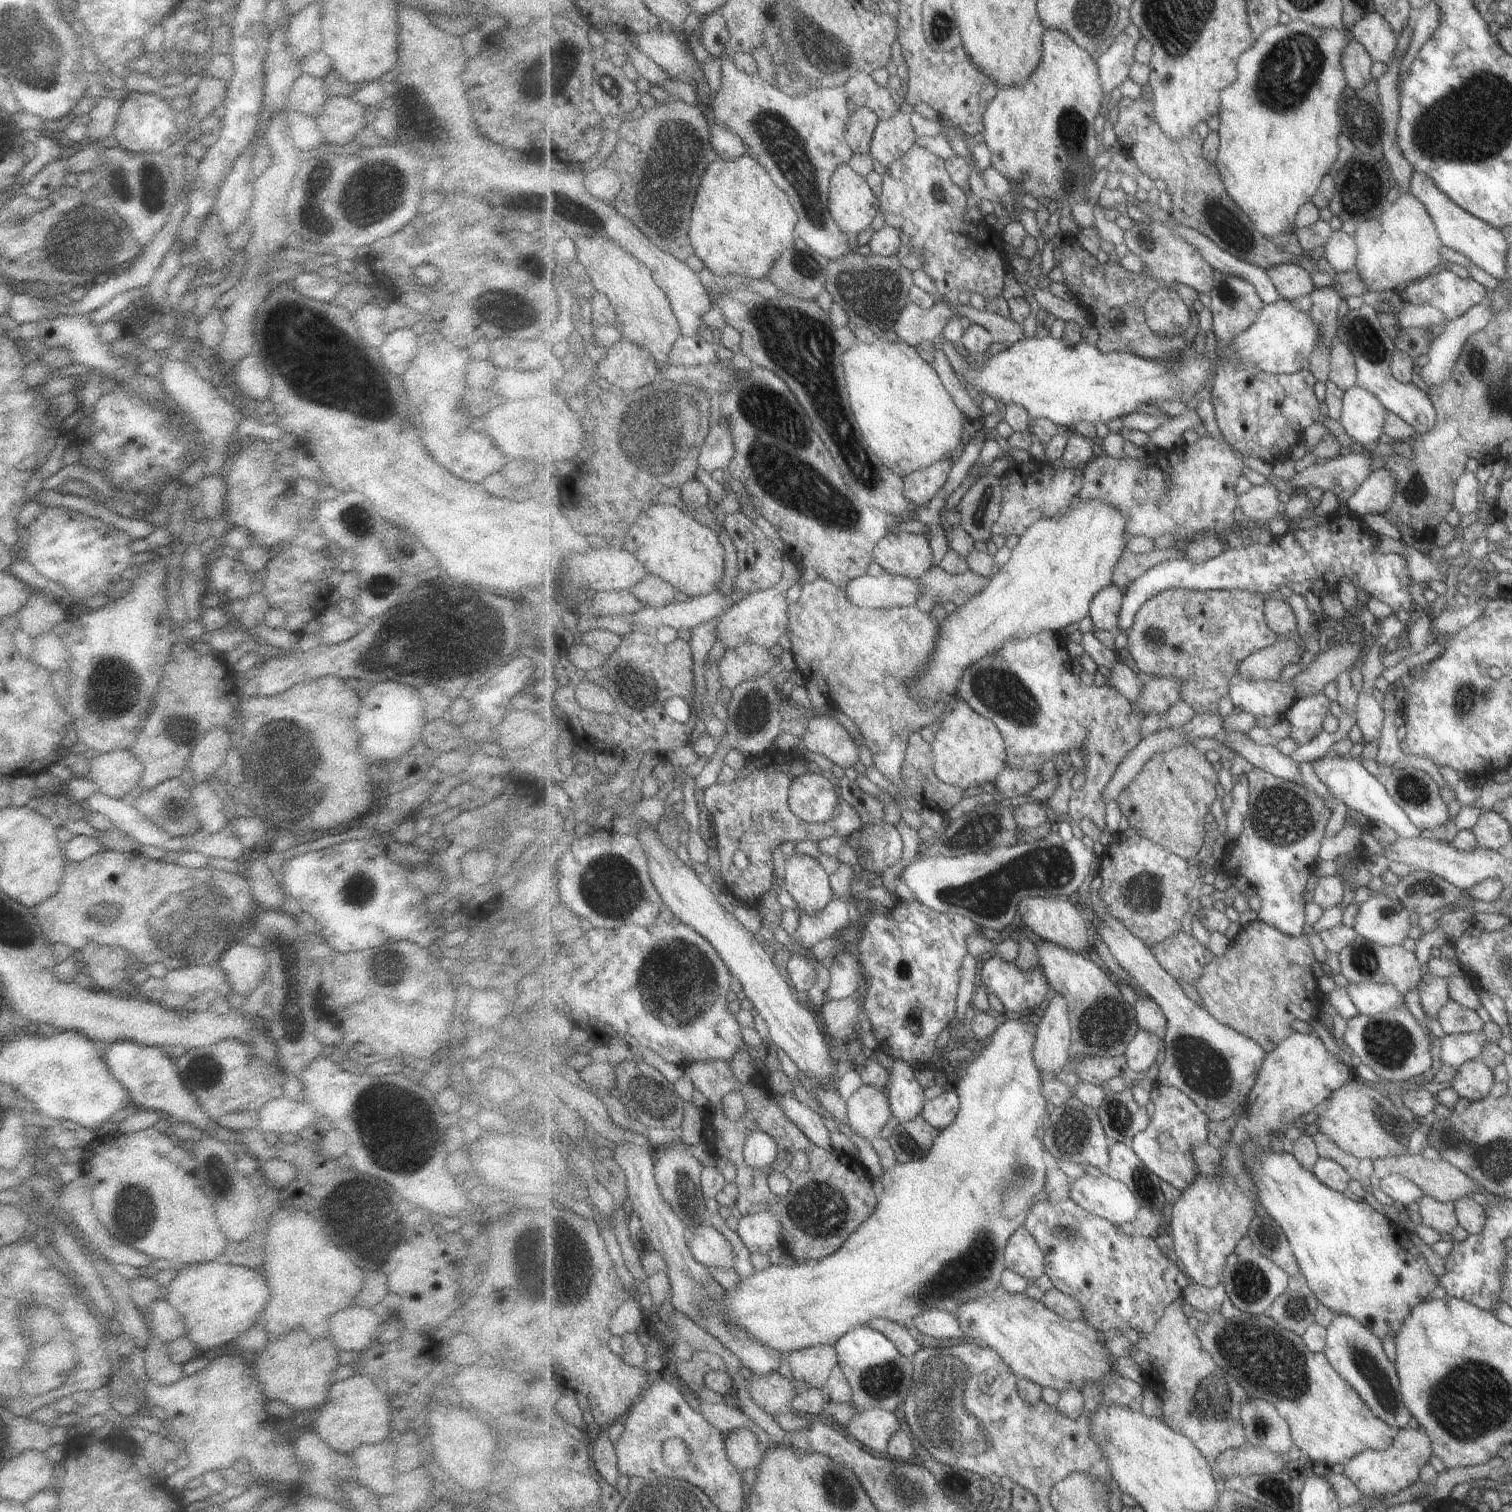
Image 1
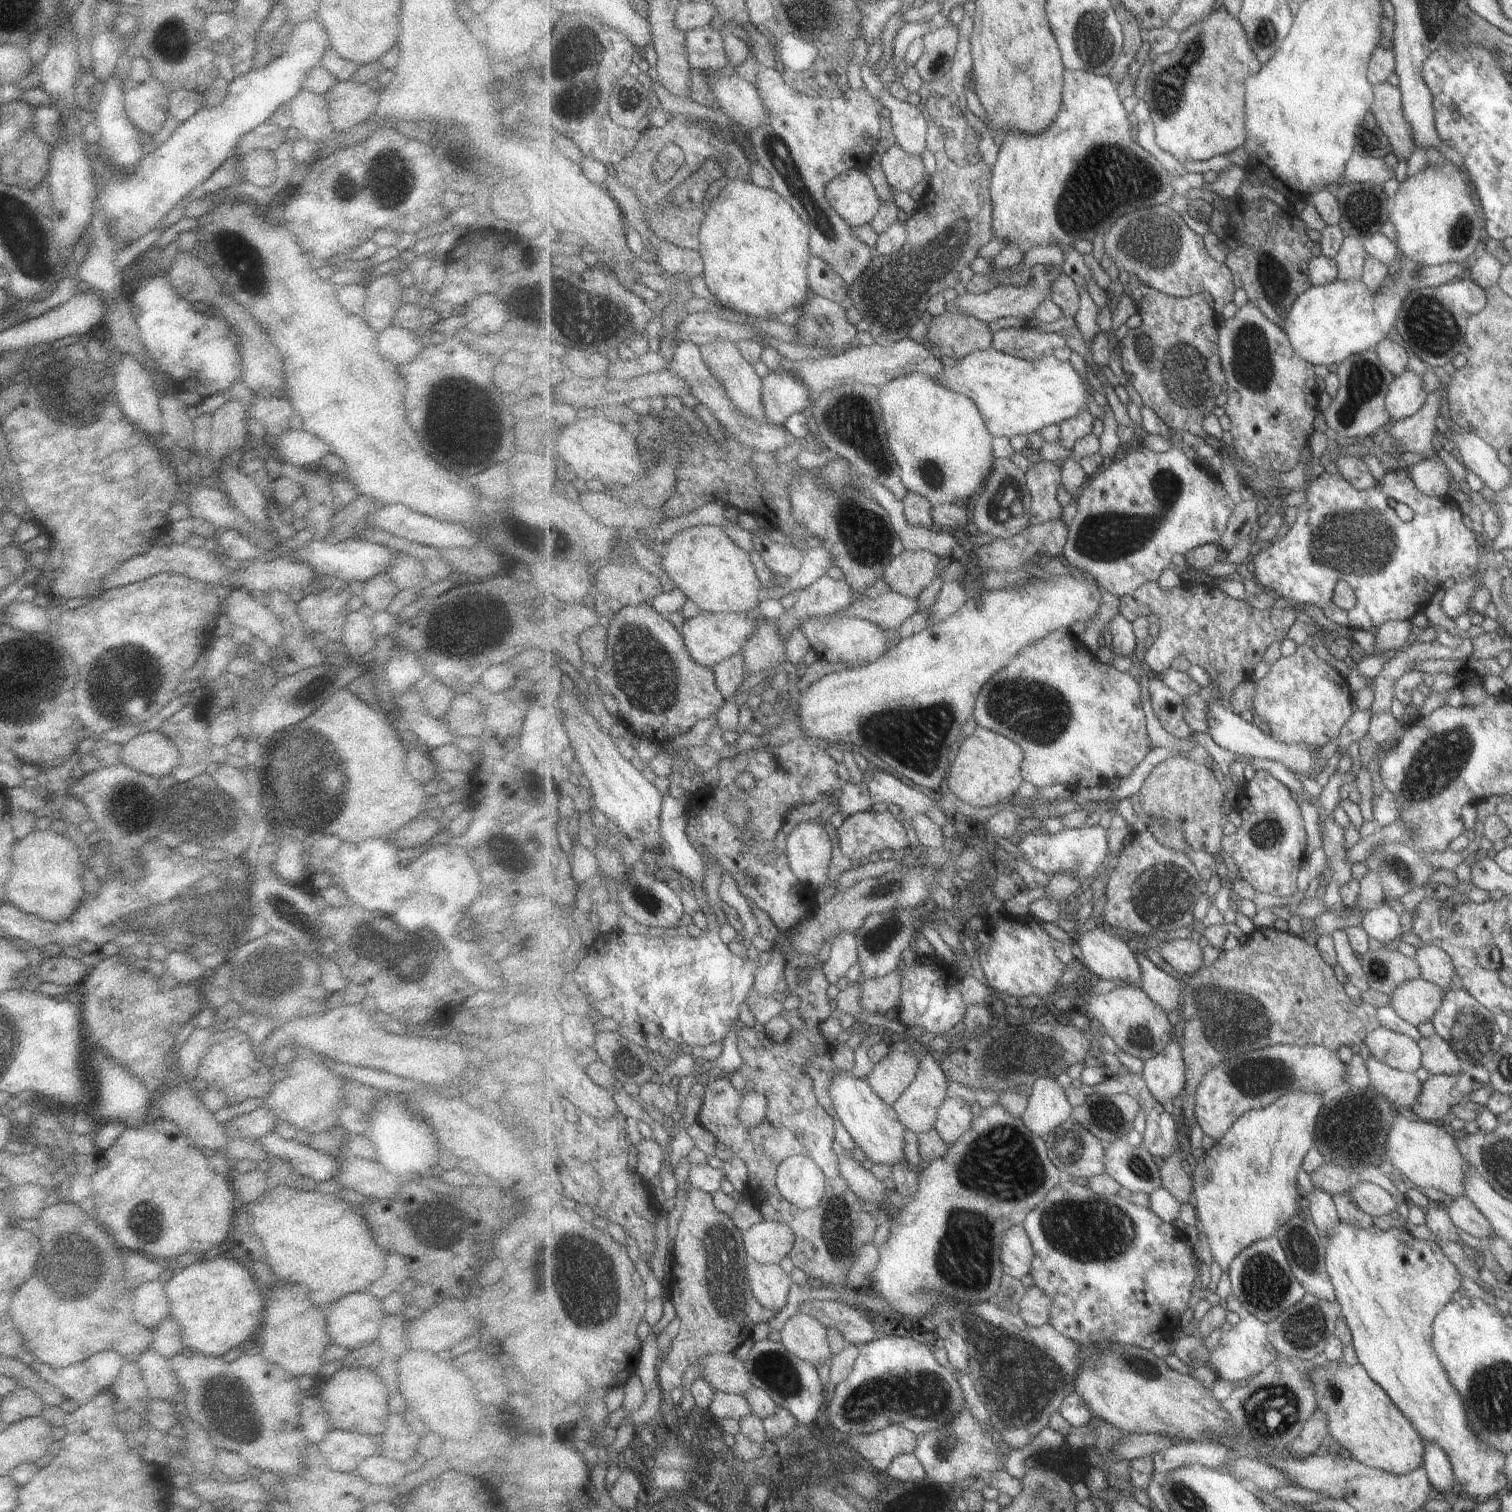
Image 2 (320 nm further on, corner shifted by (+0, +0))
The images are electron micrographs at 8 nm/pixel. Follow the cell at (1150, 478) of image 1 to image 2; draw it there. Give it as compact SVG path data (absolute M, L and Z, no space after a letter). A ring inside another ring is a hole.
M1138 446L1125 454L1122 459L1111 461L1106 467L1099 469L1085 486L1081 488L1080 493L1076 496L1077 510L1068 527L1068 539L1064 546L1064 557L1075 569L1080 569L1083 573L1093 577L1104 592L1117 595L1119 598L1125 595L1131 595L1145 583L1156 581L1163 570L1172 567L1172 564L1180 557L1184 557L1189 551L1200 547L1204 544L1219 542L1223 531L1228 527L1228 520L1235 510L1235 502L1229 498L1227 490L1223 488L1221 480L1217 480L1218 473L1209 471L1206 466L1197 465L1193 460L1187 458L1187 454L1173 447L1167 452L1155 452L1148 450L1143 446Z

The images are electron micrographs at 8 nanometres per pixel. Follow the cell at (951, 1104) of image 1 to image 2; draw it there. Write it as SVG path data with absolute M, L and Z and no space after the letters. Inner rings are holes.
M947 1097L939 1107L935 1128L949 1143L956 1143L972 1128L974 1122L971 1103L960 1097Z

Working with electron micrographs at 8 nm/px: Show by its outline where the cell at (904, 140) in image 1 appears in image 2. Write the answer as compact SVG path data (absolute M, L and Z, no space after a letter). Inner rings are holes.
M895 143L881 157L881 167L890 185L896 188L897 192L908 193L919 182L923 183L926 175L921 157L910 155L898 143Z

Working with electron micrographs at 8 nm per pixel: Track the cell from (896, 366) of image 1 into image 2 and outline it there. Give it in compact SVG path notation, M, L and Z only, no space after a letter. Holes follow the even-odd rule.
M916 372L895 377L880 388L880 404L888 430L888 443L901 467L904 485L909 491L928 498L933 505L953 504L971 498L981 490L993 468L993 438L977 403L964 394L944 387L935 378Z

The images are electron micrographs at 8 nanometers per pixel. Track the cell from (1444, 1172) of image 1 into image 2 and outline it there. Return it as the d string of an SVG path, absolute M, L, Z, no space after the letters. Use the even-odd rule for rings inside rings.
M1325 1163L1310 1176L1313 1184L1334 1197L1339 1193L1349 1192L1350 1188L1355 1186L1358 1179L1351 1172L1352 1170L1347 1167Z

